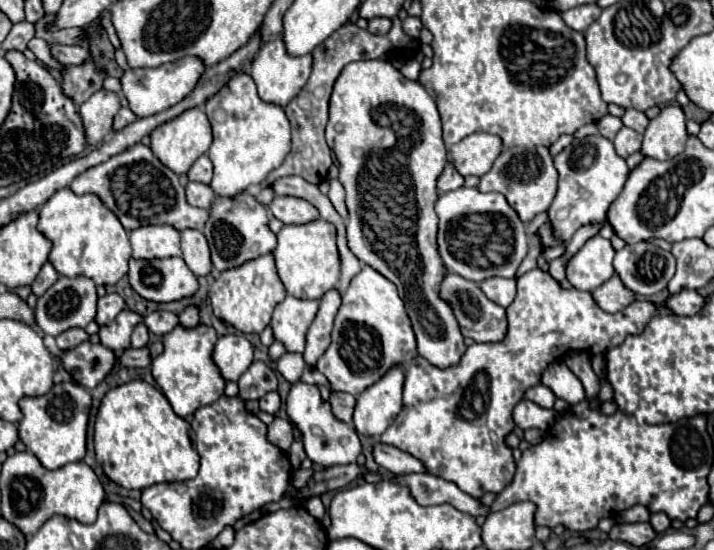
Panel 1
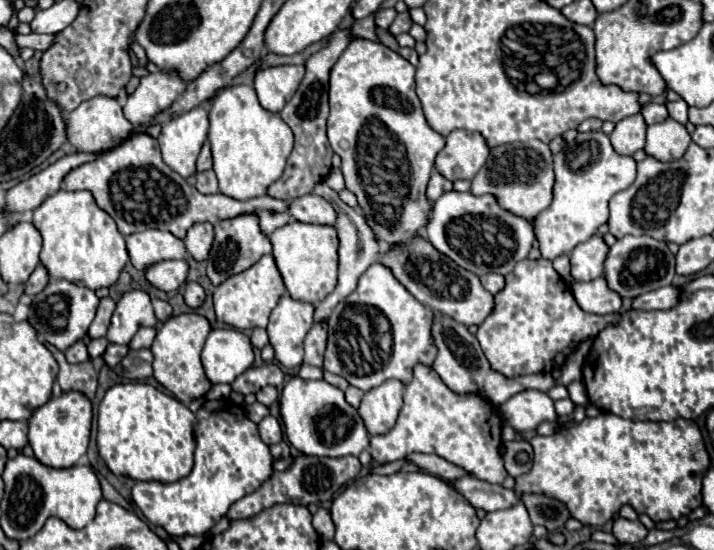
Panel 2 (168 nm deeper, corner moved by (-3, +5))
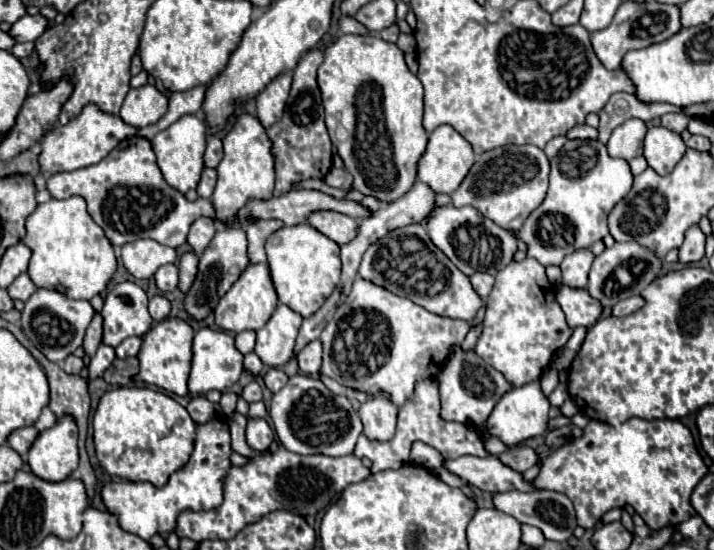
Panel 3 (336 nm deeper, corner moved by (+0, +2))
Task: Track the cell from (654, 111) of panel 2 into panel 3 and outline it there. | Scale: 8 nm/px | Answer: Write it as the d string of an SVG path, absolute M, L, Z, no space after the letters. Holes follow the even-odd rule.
M667 113L661 117L661 125L671 131L677 131L677 133L681 133L687 127L687 121L689 121L689 117L683 113Z

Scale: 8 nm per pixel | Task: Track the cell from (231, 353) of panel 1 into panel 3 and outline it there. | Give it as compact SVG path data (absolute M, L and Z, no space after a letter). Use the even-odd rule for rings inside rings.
M203 327L195 333L193 339L193 363L191 363L191 377L189 377L189 393L203 395L211 389L227 391L243 373L243 355L235 347L235 339L231 333L213 331Z

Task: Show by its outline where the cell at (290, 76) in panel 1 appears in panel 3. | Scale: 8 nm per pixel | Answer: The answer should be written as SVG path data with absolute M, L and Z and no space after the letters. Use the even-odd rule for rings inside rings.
M291 73L277 75L259 95L257 95L257 117L269 129L283 115L287 97L291 89Z

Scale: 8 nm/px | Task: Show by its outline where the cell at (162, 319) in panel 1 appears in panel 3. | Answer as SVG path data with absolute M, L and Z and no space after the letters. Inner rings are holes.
M157 295L157 297L149 299L149 313L151 313L151 317L153 317L155 321L167 319L169 311L171 311L171 303L169 303L165 297L159 297L159 295Z

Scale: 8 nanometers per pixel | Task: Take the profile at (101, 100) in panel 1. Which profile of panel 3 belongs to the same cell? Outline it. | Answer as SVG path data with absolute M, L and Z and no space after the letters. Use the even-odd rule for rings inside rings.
M89 103L67 125L55 125L45 135L39 163L41 163L41 169L49 173L75 171L81 167L89 167L89 165L99 163L113 147L117 147L117 143L121 143L123 139L135 137L135 135L137 135L137 129L133 125L127 125L119 115L105 113L95 103Z

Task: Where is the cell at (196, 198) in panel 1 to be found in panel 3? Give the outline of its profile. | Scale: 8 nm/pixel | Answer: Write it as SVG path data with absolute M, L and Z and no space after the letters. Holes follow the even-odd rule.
M203 169L201 181L199 181L199 185L197 185L199 197L209 199L211 193L213 193L213 189L215 189L215 183L217 183L217 173L215 173L215 169Z

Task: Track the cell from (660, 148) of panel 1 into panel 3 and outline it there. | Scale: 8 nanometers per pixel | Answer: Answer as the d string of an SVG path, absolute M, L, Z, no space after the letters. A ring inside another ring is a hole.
M651 127L645 135L645 157L651 169L659 175L667 175L681 161L687 147L679 133L667 127Z

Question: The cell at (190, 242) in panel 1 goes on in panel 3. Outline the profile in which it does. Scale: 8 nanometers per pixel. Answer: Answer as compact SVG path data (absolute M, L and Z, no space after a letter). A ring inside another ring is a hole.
M201 217L197 219L191 229L189 229L189 235L187 235L187 243L191 245L191 249L195 251L195 255L203 255L205 247L211 243L215 235L215 223L213 219L207 219L207 217Z

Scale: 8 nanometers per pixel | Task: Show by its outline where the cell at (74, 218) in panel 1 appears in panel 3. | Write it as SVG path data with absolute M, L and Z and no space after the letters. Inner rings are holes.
M51 199L49 203L37 205L27 217L25 245L31 247L33 257L29 261L29 277L37 287L63 291L71 299L91 299L103 293L109 279L117 269L117 257L105 231L87 213L85 199Z

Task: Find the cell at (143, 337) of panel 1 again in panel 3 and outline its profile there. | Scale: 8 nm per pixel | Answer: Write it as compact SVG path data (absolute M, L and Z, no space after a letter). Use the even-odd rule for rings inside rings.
M129 337L129 339L125 339L125 341L115 349L115 353L117 353L119 359L133 357L133 355L137 355L137 353L141 351L141 343L143 343L141 337Z

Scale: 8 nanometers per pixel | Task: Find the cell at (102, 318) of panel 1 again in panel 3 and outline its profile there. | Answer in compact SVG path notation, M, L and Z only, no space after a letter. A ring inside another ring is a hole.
M95 313L93 321L89 323L87 333L85 333L85 341L83 341L85 353L93 355L97 351L97 347L101 345L101 339L103 339L103 317L101 317L101 313Z

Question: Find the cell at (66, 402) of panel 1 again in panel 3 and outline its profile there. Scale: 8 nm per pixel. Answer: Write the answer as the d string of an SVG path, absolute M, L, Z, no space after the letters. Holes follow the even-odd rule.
M63 415L53 427L39 433L29 449L31 471L45 481L67 479L79 463L77 423L71 415Z

